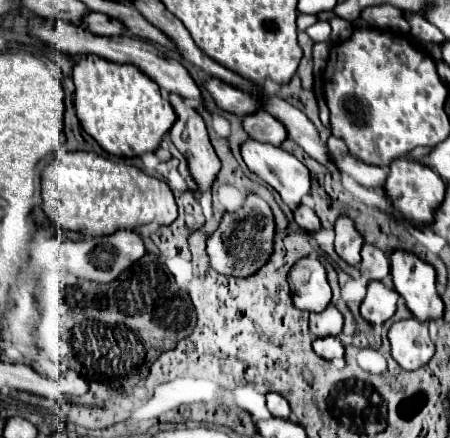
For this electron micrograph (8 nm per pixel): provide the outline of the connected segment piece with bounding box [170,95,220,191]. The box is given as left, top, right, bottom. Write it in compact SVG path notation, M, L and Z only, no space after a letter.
M170 95L170 103L176 111L176 123L170 129L170 139L176 149L186 157L188 171L194 177L200 191L210 191L220 171L220 159L210 145L204 119L182 103L178 95Z

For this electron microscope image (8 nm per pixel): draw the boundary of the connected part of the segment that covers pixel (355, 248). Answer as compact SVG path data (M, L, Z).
M340 217L336 221L336 241L334 249L340 259L344 259L348 265L358 265L360 263L360 249L362 249L362 237L354 229L352 219Z

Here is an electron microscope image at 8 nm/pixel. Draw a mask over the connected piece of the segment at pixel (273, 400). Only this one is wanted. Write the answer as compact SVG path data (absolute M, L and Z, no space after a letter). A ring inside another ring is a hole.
M268 393L268 395L266 395L266 403L268 403L268 411L270 411L274 417L288 419L290 407L288 407L288 401L286 401L282 395L278 395L278 393Z

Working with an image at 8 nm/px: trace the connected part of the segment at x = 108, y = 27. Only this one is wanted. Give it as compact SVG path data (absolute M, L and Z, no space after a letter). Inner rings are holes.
M90 11L88 17L84 17L84 25L78 25L80 29L90 29L90 33L96 35L118 35L124 31L122 23L104 15L104 13L94 13Z

